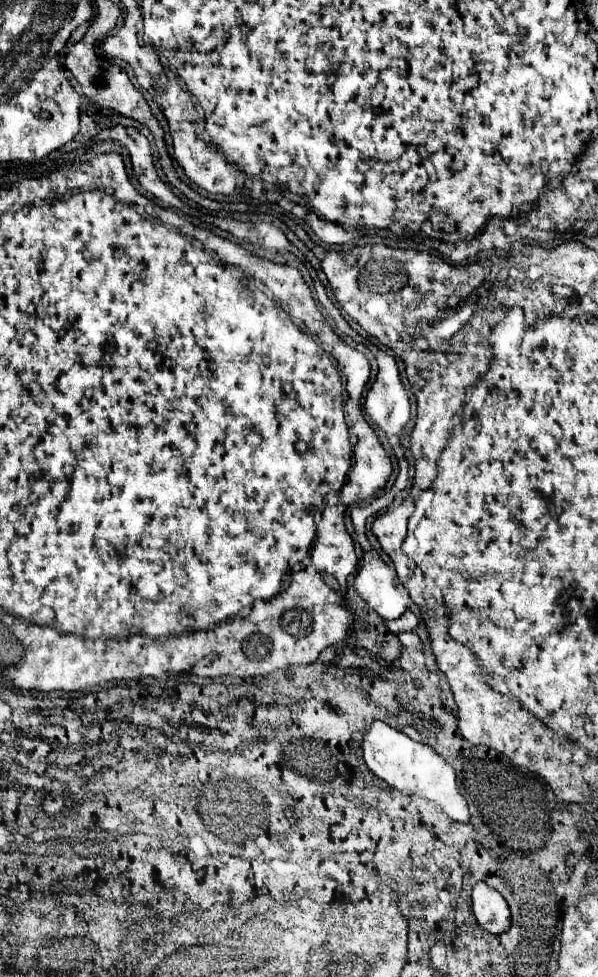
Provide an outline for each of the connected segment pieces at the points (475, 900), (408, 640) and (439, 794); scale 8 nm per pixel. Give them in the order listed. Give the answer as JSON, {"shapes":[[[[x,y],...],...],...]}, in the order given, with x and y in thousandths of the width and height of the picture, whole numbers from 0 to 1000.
{"shapes":[[[[809,902],[796,904],[789,910],[789,930],[803,949],[816,955],[836,957],[853,951],[853,928],[846,920]]],[[[672,646],[662,650],[669,654],[669,658],[676,662],[696,662],[696,664],[706,664],[706,658],[702,658],[702,652],[692,648],[692,646]]],[[[622,738],[619,746],[605,754],[605,775],[609,775],[609,781],[615,783],[615,787],[629,795],[645,799],[652,806],[729,822],[749,836],[756,836],[763,840],[773,840],[773,842],[786,840],[779,820],[766,812],[759,787],[722,765],[689,758],[682,752],[656,746],[652,742],[645,742],[639,738]]]]}

